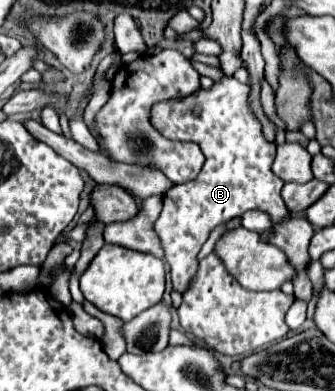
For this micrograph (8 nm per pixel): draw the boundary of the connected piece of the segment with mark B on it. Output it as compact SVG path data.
M223 74L209 90L201 88L189 98L177 102L157 102L151 110L151 124L169 140L195 142L205 154L205 164L199 176L185 184L175 184L163 196L163 210L155 222L155 232L165 250L165 262L171 268L173 290L185 292L197 274L197 254L209 232L247 210L263 210L273 222L289 216L281 198L283 180L271 170L275 144L263 136L263 126L249 108L249 86L237 78Z

